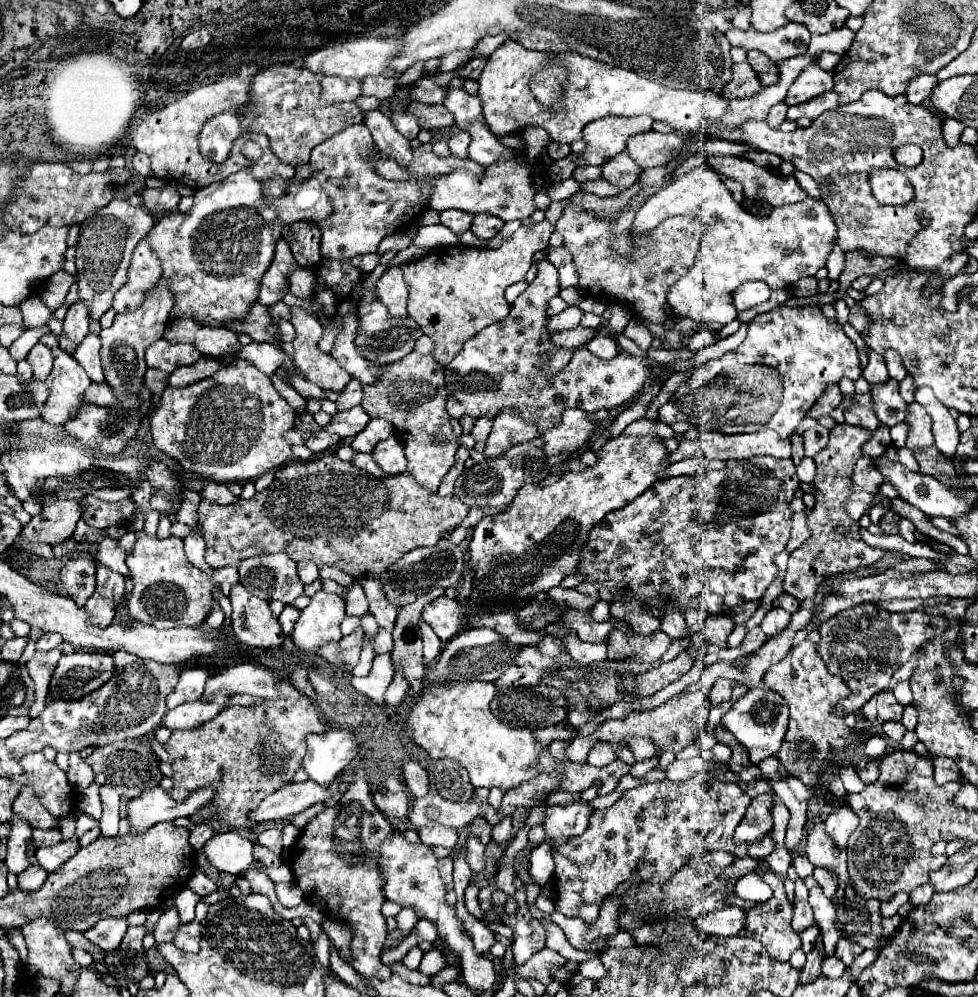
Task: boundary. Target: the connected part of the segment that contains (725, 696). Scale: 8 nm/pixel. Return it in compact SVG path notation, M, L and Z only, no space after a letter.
M721 678L721 680L717 680L715 684L713 684L713 688L711 688L711 702L713 702L713 706L715 704L719 704L719 702L725 702L725 700L729 700L729 694L731 694L731 680L727 680L727 678Z

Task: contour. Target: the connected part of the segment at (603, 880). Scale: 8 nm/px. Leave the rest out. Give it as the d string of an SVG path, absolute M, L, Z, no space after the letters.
M695 774L695 778L687 778L687 780L679 782L679 784L675 784L675 782L671 782L671 780L661 780L661 782L653 782L653 784L643 784L643 786L637 786L637 788L631 788L631 790L623 792L623 796L621 796L611 808L595 810L595 814L589 818L587 830L585 830L581 836L571 838L569 842L555 846L555 850L579 866L579 878L581 878L581 882L583 882L581 889L583 903L599 904L599 902L601 902L605 896L609 896L621 882L625 882L625 880L629 880L629 878L647 878L647 880L649 880L649 878L655 878L655 876L667 880L667 878L671 878L675 872L679 872L691 858L695 858L695 856L701 854L701 852L725 850L725 852L732 852L735 857L747 856L748 845L742 843L735 846L735 844L733 844L733 832L735 832L735 828L739 826L739 822L741 822L741 818L743 818L743 814L745 814L745 810L747 810L749 804L751 804L751 798L739 788L739 784L719 784L719 782L715 782L715 780L705 778L703 774Z

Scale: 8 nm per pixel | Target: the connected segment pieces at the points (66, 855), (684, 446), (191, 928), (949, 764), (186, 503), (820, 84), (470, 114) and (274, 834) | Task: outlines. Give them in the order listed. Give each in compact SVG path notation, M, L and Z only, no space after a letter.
M69 838L63 840L55 846L47 846L47 848L39 848L35 858L39 862L41 868L45 868L47 872L57 872L61 868L63 862L67 862L75 852L79 850L79 838Z
M683 438L681 446L679 446L675 452L671 452L669 462L679 462L679 460L691 458L691 456L695 456L695 454L697 454L697 442L691 442L691 440L685 440L685 438Z
M193 920L193 922L179 926L179 930L173 938L173 944L185 952L197 952L199 940L201 940L201 928L199 928L199 922Z
M935 756L931 758L931 762L933 762L933 778L937 780L937 784L947 784L961 778L961 772L959 768L955 768L955 762L951 758Z
M185 491L180 509L175 514L177 521L184 523L190 527L191 532L201 534L198 522L198 504L201 500L199 493L193 491Z
M807 66L801 72L801 76L793 82L793 86L785 98L785 104L789 104L789 106L801 104L801 102L817 98L829 90L833 90L833 72L823 70L819 66Z
M455 76L451 82L449 82L449 88L447 88L447 96L443 100L443 106L455 114L455 120L457 120L457 126L459 128L465 128L475 116L481 114L481 100L477 96L471 96L463 90L463 82L465 78L461 76Z
M275 828L275 830L263 830L257 834L257 842L263 844L263 846L269 846L271 850L275 850L277 854L283 850L283 844L281 844L281 834L283 834L283 828Z

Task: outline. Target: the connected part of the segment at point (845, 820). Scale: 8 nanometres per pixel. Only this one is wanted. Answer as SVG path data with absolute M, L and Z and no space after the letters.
M843 806L837 808L833 814L829 814L825 824L827 824L829 838L839 846L839 850L843 850L847 846L849 836L859 826L859 816L855 816L855 812L851 812L849 806Z

